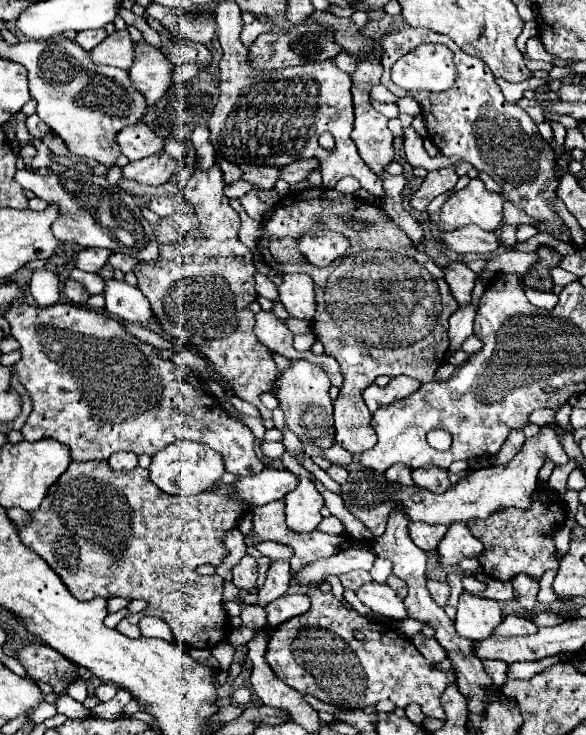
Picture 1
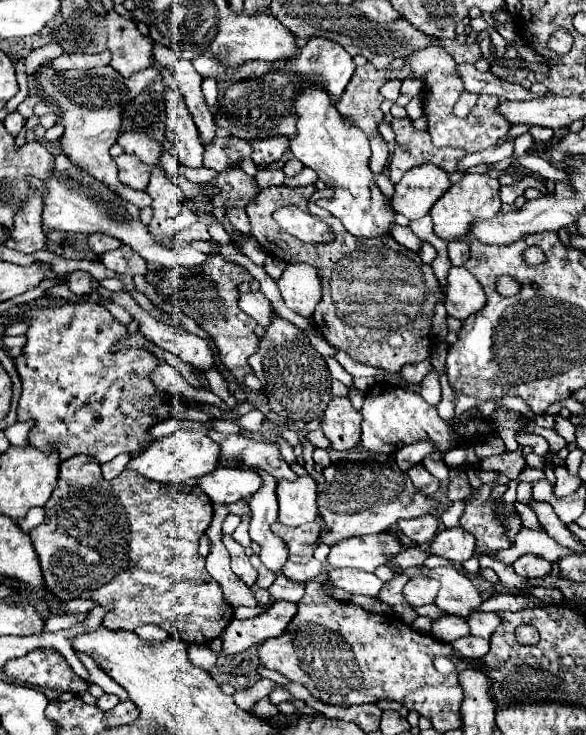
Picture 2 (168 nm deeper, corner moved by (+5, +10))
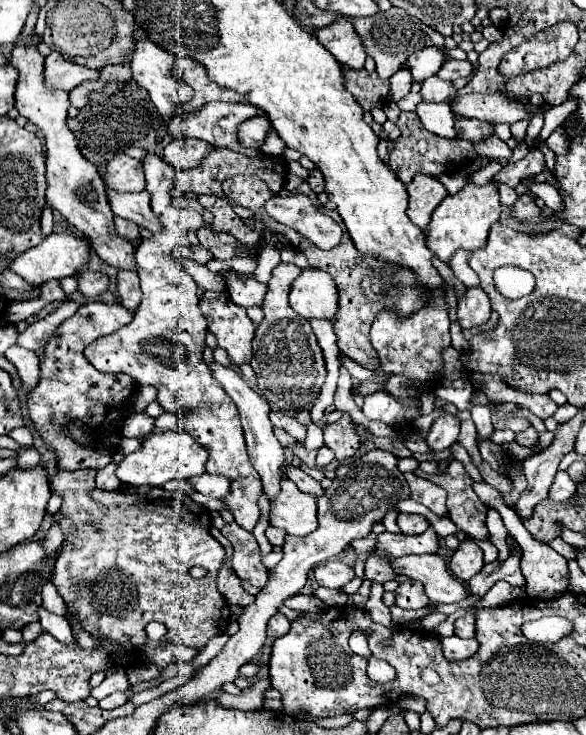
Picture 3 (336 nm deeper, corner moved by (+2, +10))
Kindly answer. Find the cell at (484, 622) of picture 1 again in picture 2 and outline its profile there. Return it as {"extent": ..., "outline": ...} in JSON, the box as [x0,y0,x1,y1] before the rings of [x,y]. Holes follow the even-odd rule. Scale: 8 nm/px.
{"extent":[421,566,483,620],"outline":[[[421,566],[421,572],[425,576],[431,576],[441,582],[441,590],[435,598],[435,604],[443,612],[467,620],[483,604],[483,598],[479,594],[479,590],[473,586],[473,582],[467,576],[459,574],[455,568],[443,566],[443,568],[429,570],[429,568]]]}

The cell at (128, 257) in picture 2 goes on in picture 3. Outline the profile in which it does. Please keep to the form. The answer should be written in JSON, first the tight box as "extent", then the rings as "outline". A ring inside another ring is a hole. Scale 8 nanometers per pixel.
{"extent":[118,272,140,310],"outline":[[[118,272],[118,296],[120,306],[126,310],[136,310],[140,304],[140,280],[138,274]]]}

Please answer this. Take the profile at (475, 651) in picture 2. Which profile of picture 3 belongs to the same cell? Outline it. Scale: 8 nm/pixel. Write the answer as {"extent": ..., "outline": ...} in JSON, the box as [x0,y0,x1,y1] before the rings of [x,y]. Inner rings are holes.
{"extent":[440,636,478,662],"outline":[[[450,636],[450,638],[442,638],[440,644],[442,644],[442,654],[450,662],[470,658],[478,650],[478,642],[474,638],[472,640],[464,640],[464,638],[458,638],[458,636]]]}

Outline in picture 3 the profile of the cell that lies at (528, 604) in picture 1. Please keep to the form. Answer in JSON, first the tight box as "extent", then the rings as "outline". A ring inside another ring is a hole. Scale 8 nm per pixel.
{"extent":[492,498,568,598],"outline":[[[498,498],[492,502],[492,508],[496,508],[500,512],[510,536],[514,536],[516,542],[522,546],[522,574],[526,578],[526,586],[524,586],[526,594],[532,598],[554,598],[556,588],[558,588],[558,594],[564,594],[568,588],[568,560],[564,556],[560,556],[556,550],[552,550],[548,544],[534,540],[532,534],[524,528],[520,516],[512,508],[502,506],[502,502],[498,502]]]}

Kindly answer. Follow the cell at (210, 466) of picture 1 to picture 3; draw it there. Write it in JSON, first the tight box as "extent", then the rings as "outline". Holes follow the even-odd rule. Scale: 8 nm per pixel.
{"extent":[116,430,208,486],"outline":[[[166,430],[166,432],[154,432],[142,440],[142,446],[124,456],[124,460],[116,468],[116,476],[122,484],[130,486],[162,486],[170,480],[186,480],[190,476],[204,474],[204,464],[208,460],[206,450],[190,438],[184,430]]]}

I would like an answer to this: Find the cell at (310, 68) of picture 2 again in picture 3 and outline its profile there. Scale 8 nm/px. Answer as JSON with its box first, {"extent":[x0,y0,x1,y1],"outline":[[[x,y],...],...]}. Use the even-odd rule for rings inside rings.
{"extent":[314,18,366,70],"outline":[[[342,18],[338,22],[332,22],[330,26],[318,28],[314,34],[320,42],[324,42],[324,48],[332,52],[342,66],[350,66],[354,70],[364,68],[366,50],[364,50],[362,38],[358,36],[350,20]]]}

